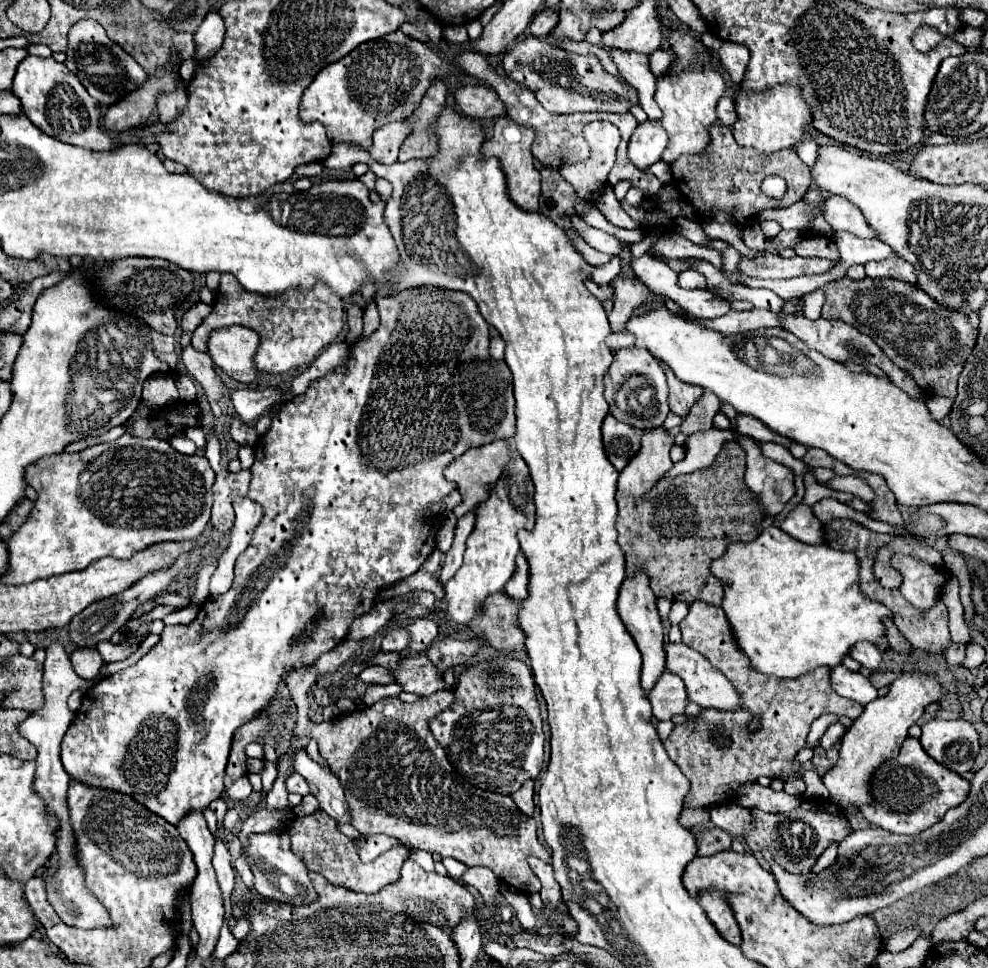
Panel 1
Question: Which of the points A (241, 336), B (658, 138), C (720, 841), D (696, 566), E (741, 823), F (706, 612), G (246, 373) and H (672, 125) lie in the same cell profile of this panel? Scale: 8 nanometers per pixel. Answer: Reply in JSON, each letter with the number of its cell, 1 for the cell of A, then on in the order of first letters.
{"A":1,"B":2,"C":3,"D":4,"E":5,"F":6,"G":1,"H":7}

